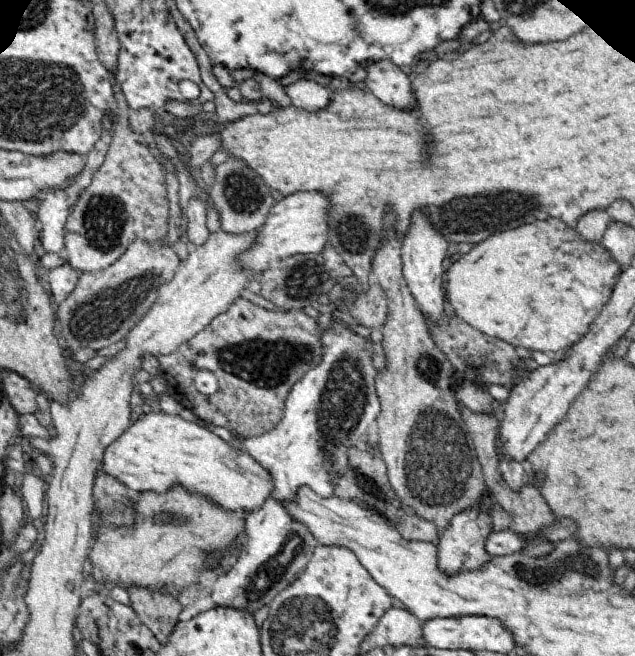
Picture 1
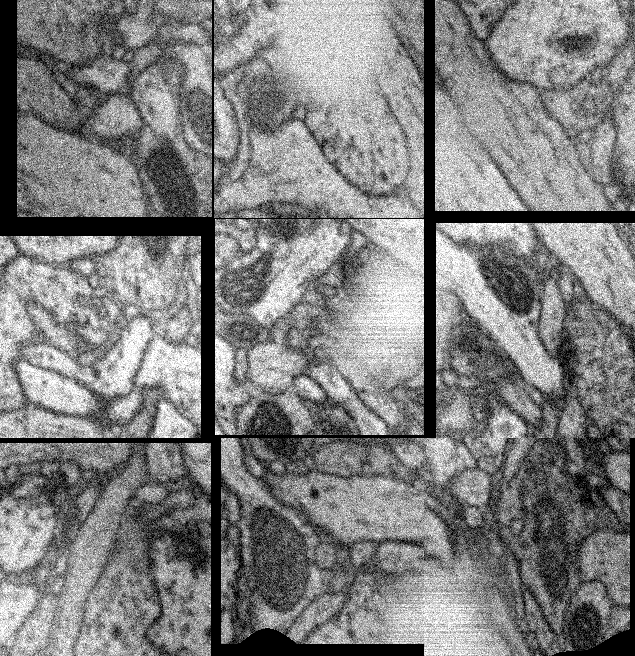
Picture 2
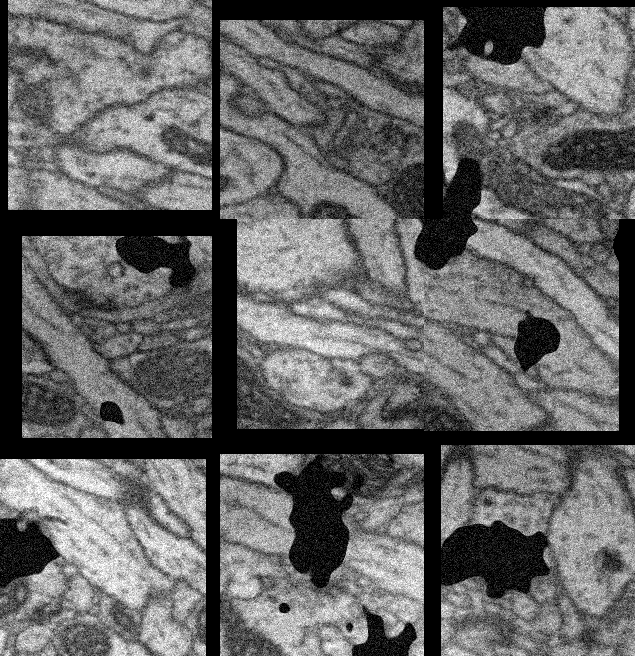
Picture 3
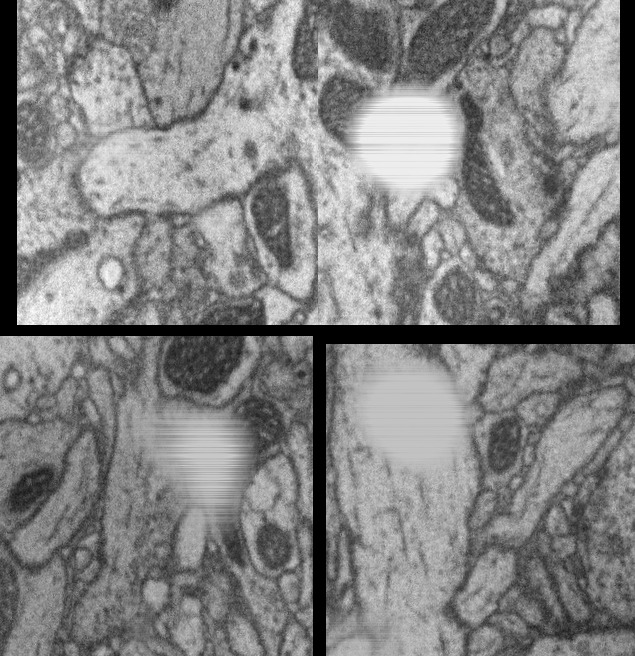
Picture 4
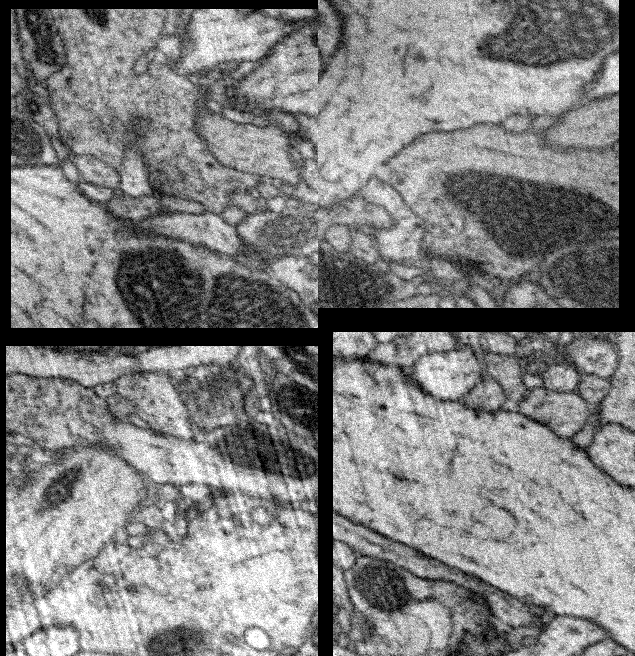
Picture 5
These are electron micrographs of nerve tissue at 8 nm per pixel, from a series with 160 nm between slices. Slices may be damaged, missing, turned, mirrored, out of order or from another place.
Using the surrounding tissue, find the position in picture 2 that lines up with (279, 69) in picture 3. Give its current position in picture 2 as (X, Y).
(298, 239)

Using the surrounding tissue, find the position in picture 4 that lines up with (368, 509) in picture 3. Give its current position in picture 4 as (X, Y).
(151, 390)

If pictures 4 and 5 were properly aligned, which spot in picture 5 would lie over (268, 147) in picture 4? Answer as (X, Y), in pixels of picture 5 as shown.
(387, 55)

